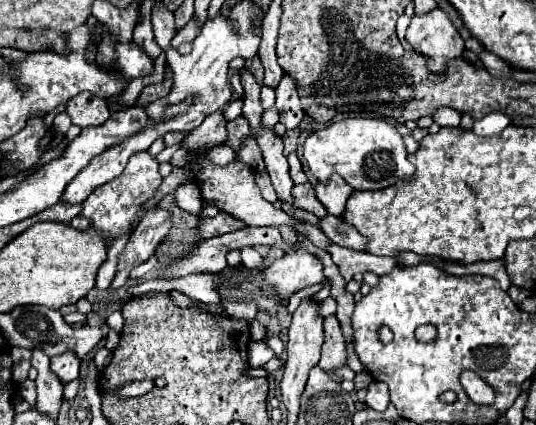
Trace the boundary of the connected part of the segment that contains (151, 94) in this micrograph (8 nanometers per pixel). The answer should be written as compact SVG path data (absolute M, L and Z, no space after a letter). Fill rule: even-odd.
M168 62L164 64L164 80L160 84L150 84L150 86L144 86L140 98L136 100L136 104L144 104L148 106L150 102L156 102L164 96L168 96L168 92L172 90L174 86L174 80L172 80L172 68L168 66Z

